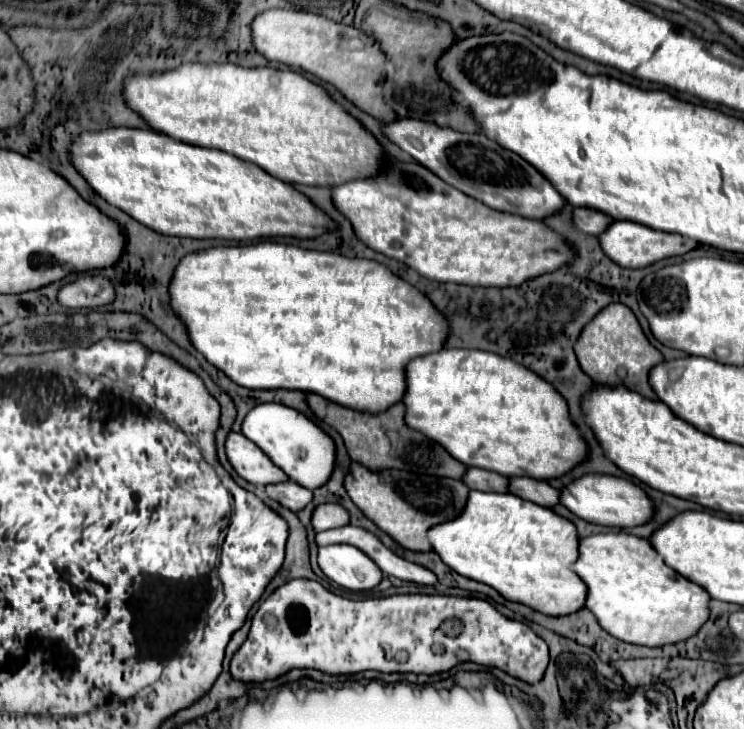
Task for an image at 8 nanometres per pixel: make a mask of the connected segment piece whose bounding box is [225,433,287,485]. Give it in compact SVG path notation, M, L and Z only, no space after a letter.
M241 433L227 435L225 453L227 453L227 459L233 465L233 469L245 481L249 481L253 485L269 485L269 483L287 481L285 473L279 467L275 467L265 457L265 453Z

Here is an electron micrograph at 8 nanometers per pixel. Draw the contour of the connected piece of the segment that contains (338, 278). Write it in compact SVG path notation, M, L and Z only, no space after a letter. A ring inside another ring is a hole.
M261 241L253 245L237 245L237 247L209 247L205 251L197 251L197 255L185 255L173 273L173 283L169 283L169 299L173 299L173 311L181 311L181 319L185 319L185 327L189 327L189 339L193 347L219 371L223 371L231 381L247 389L297 389L305 393L323 395L329 401L341 403L343 407L353 407L369 413L377 413L387 409L389 405L403 399L405 391L405 365L425 353L439 351L443 339L447 335L447 323L437 313L437 309L423 297L415 287L395 277L385 265L369 259L349 259L339 253L311 251L301 249L287 243Z

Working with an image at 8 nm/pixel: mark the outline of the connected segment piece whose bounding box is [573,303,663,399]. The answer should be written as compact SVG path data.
M609 303L605 311L599 311L577 337L575 343L575 355L579 359L581 369L597 383L603 385L627 385L629 389L637 391L643 397L657 399L647 383L647 373L651 367L663 361L663 355L649 343L645 333L641 331L641 325L637 317L631 313L631 309L623 303Z

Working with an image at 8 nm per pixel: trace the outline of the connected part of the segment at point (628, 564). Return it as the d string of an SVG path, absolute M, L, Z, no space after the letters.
M609 531L609 533L597 533L589 537L579 539L579 557L575 563L571 563L573 571L579 575L579 579L587 585L587 603L585 607L595 615L597 623L609 635L621 641L629 641L635 645L645 647L659 647L667 643L677 643L681 639L689 639L697 633L697 629L707 621L709 617L709 595L695 583L689 583L679 573L671 571L661 555L649 545L649 541L629 535L625 531Z

